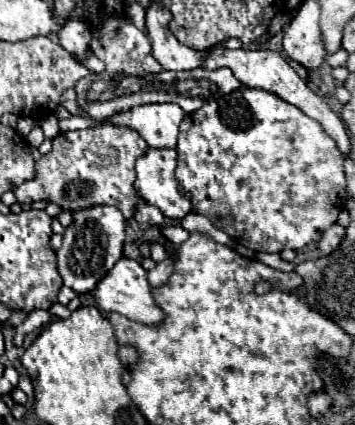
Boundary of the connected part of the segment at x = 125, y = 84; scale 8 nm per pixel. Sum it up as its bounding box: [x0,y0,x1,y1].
[76,19,242,121]

